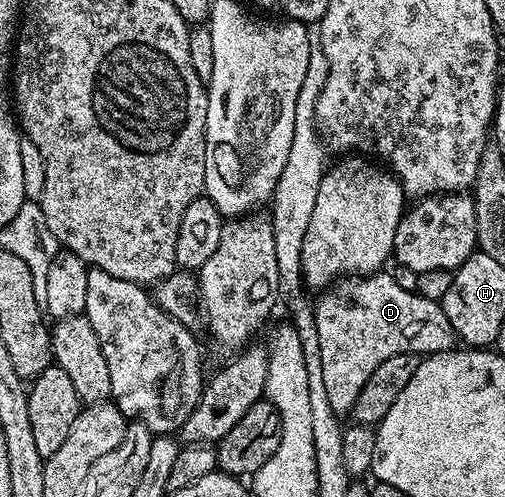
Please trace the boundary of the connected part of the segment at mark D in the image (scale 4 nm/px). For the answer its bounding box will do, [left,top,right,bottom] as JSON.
[313,273,456,416]

